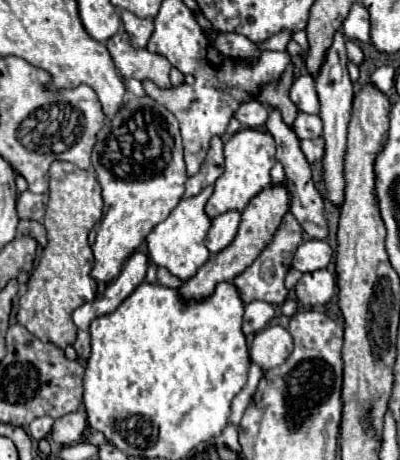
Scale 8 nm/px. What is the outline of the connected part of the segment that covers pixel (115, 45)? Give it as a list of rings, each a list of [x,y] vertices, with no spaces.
[[[120,30],[116,36],[112,36],[106,42],[106,46],[122,76],[136,78],[136,80],[148,78],[160,88],[170,86],[172,64],[164,56],[152,54],[146,48],[134,48],[124,30]]]

